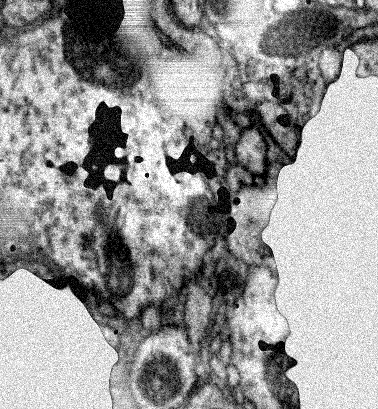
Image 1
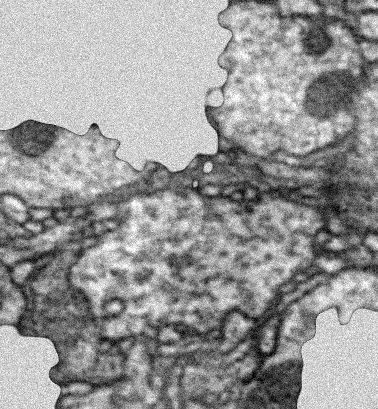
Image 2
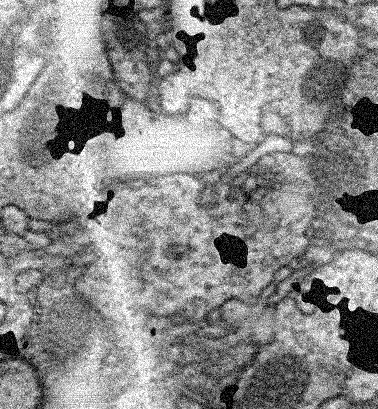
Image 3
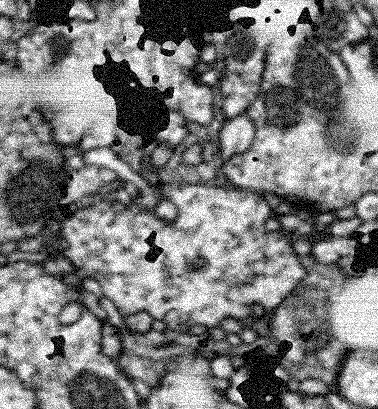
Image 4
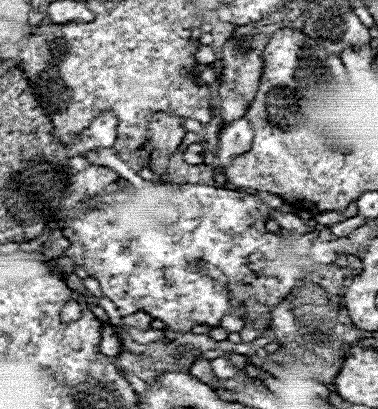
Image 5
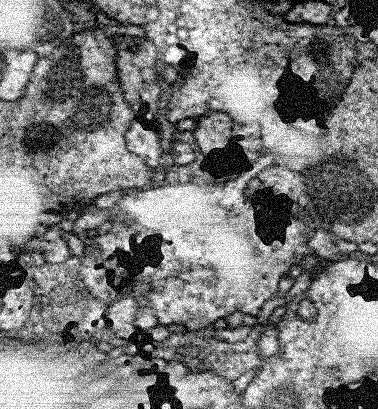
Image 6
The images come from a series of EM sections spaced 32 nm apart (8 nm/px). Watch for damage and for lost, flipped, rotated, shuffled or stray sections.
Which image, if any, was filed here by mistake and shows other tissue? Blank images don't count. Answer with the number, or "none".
1

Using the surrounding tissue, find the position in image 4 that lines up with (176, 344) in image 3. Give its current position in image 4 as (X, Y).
(196, 356)

